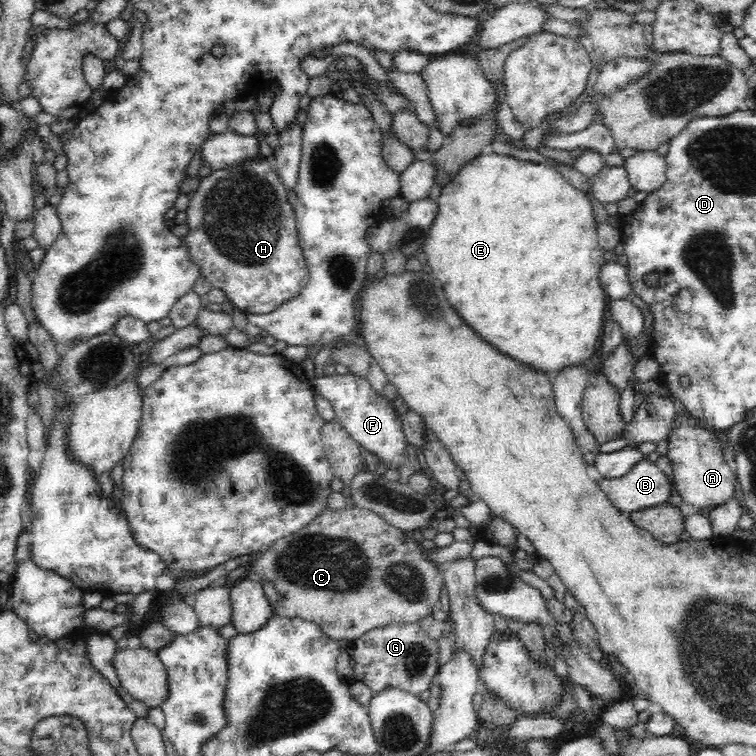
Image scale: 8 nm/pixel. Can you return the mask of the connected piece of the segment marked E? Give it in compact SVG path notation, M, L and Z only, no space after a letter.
M491 151L484 152L460 168L452 180L441 188L441 194L435 200L439 206L439 212L433 220L421 250L426 254L427 263L432 268L434 276L442 282L448 302L460 312L460 316L468 322L468 326L472 326L486 342L494 344L500 352L516 359L516 362L524 363L524 366L532 367L532 370L542 371L548 375L554 375L556 371L562 371L566 367L588 364L588 360L593 358L598 350L595 342L600 338L600 330L604 324L602 320L606 314L607 295L603 285L600 284L599 272L607 261L604 259L605 251L597 237L592 203L586 195L566 181L564 175L554 167L528 162L528 160L526 162L516 160L512 156L500 156Z

